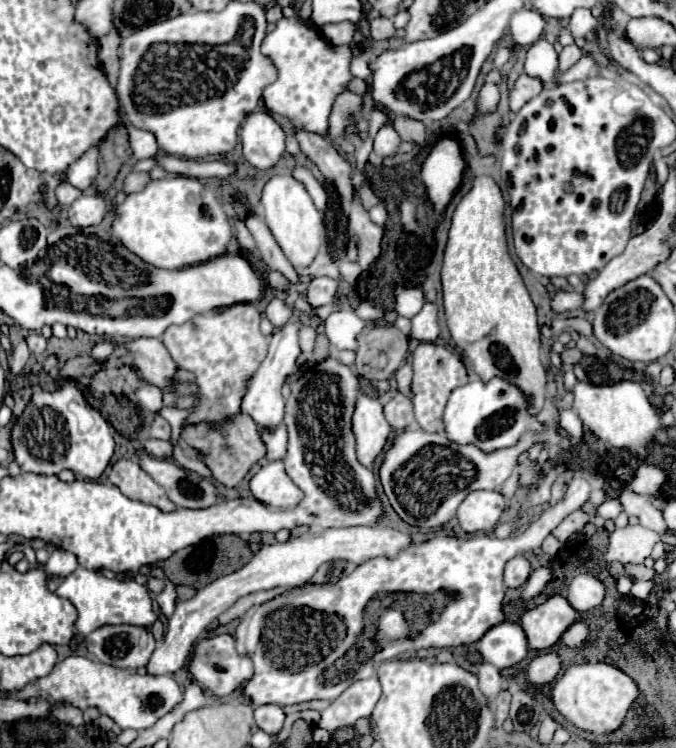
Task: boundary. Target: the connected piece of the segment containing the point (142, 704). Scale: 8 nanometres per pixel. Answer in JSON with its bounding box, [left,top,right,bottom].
[13,656,183,728]

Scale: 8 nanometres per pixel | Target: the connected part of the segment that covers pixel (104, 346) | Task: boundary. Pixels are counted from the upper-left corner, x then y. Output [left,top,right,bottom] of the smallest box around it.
[89,340,117,360]

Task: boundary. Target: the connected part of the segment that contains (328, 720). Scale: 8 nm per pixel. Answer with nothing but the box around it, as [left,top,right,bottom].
[319,678,381,732]

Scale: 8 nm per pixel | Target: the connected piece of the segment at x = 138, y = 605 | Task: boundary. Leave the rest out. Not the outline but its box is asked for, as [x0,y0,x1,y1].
[57,566,159,636]

